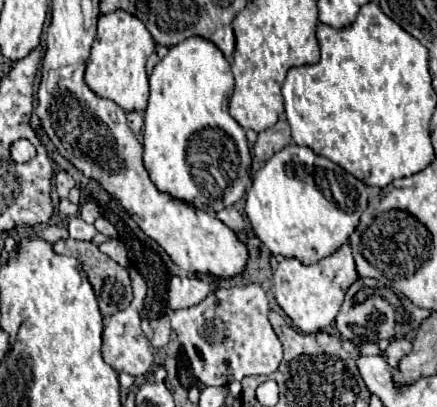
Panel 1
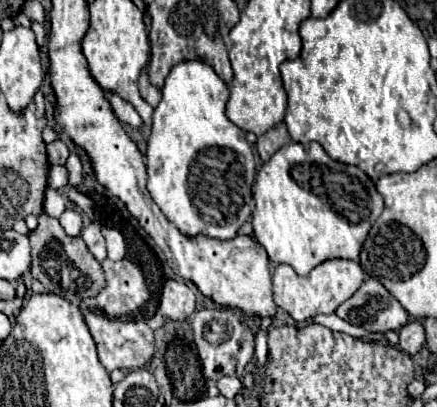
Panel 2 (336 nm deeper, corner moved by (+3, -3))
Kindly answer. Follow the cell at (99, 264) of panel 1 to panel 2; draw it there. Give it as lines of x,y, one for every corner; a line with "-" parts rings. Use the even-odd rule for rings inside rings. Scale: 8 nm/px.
45,211
39,215
39,225
35,231
29,233
31,239
31,275
33,279
41,281
49,293
61,295
73,305
77,305
85,297
97,295
101,287
105,285
105,275
101,271
101,265
93,255
89,255
89,249
85,247
85,241
81,237
69,237
65,235
63,227
59,225
59,219
49,217

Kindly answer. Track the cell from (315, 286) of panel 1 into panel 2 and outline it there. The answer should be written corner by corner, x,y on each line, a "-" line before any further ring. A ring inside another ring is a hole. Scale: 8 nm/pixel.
329,259
317,265
309,275
301,277
293,271
291,265
277,265
273,273
273,299
275,303
285,309
297,323
305,323
313,315
319,313
335,313
335,309
347,301
359,285
365,281
365,273
359,261
349,259

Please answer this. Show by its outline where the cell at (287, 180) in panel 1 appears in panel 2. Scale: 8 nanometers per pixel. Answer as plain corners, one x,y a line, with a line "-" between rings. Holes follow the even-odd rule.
291,141
285,147
281,147
259,169
257,181
253,185
253,199
255,239
263,245
273,265
287,263
297,271
297,275
307,275
313,267
327,259
359,259
363,241
383,211
383,199
377,193
373,181
361,169
333,161
317,143
301,145
-
337,185
345,187
345,203
341,201
343,193
337,189

